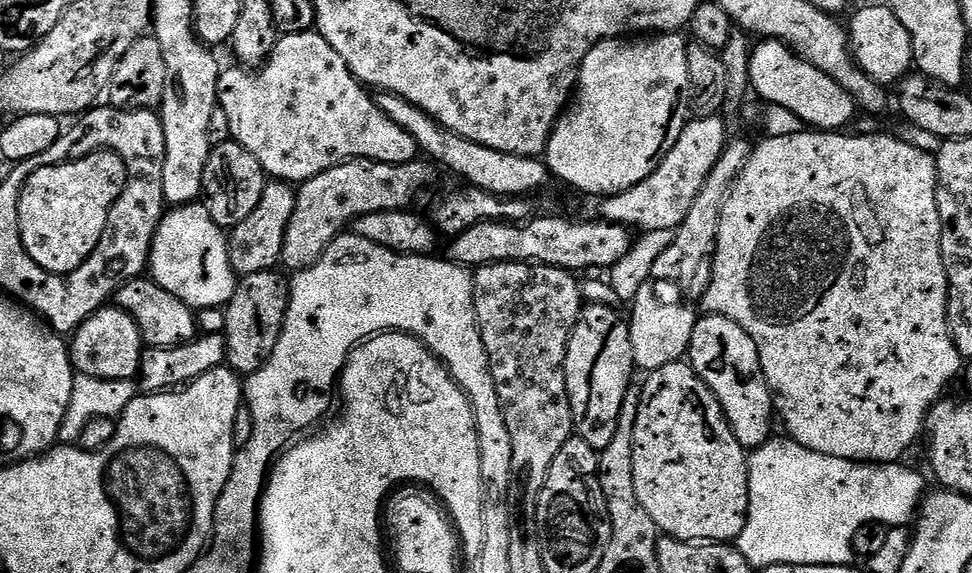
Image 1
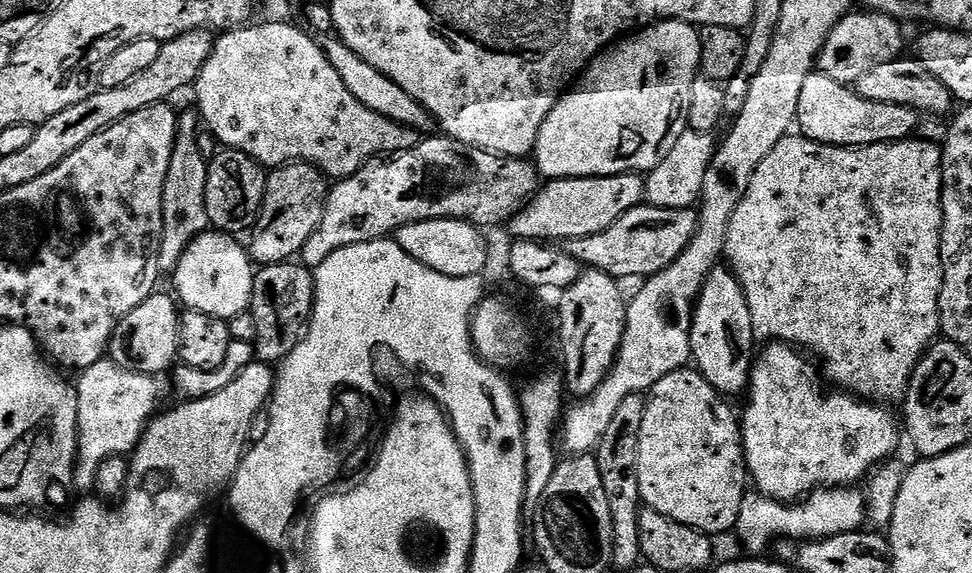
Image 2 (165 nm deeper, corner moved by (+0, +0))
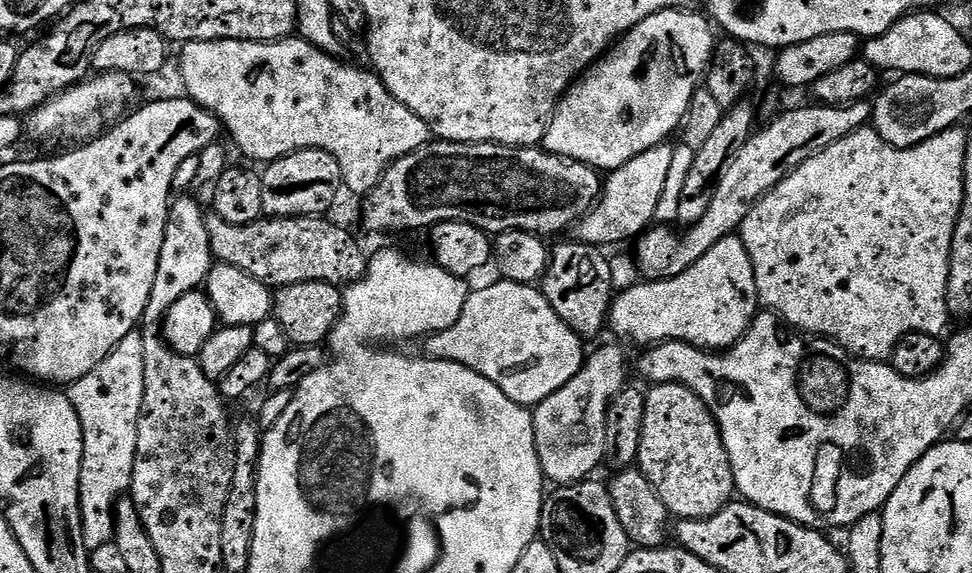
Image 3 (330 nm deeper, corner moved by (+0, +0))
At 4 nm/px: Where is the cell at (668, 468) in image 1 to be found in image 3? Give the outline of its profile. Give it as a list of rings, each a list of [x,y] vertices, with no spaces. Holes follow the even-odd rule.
[[[654,384],[647,389],[638,467],[669,513],[680,520],[718,514],[736,492],[720,427],[706,402],[685,384]]]

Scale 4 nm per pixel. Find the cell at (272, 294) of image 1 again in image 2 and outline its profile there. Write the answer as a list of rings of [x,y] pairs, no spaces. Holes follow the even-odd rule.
[[[299,262],[265,264],[253,275],[250,311],[254,318],[254,356],[259,363],[279,365],[308,331],[316,282],[311,268]]]

